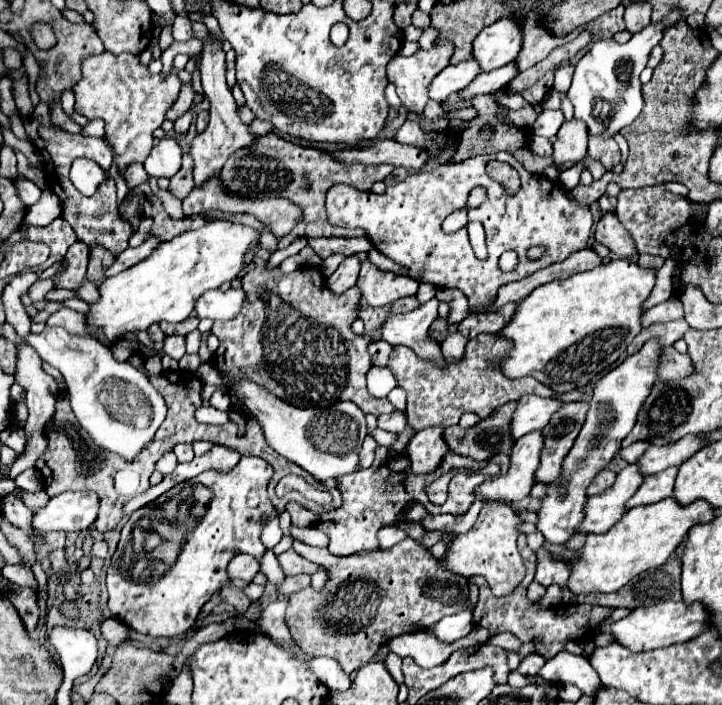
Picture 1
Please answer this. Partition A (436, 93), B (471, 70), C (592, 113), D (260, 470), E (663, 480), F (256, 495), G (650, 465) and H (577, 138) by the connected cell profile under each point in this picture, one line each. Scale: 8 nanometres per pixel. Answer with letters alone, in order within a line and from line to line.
A B
C
D F
E
G
H

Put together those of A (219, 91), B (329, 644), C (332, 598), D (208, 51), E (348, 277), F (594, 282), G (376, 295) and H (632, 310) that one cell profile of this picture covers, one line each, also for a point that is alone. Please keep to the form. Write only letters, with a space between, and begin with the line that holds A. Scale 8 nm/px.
A D
B C
E
F H
G

